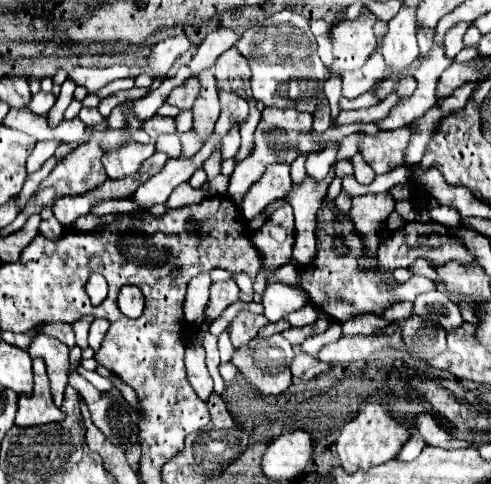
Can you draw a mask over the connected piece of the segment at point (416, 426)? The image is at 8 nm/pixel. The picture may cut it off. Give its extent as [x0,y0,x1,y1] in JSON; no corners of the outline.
[412,414,470,448]

